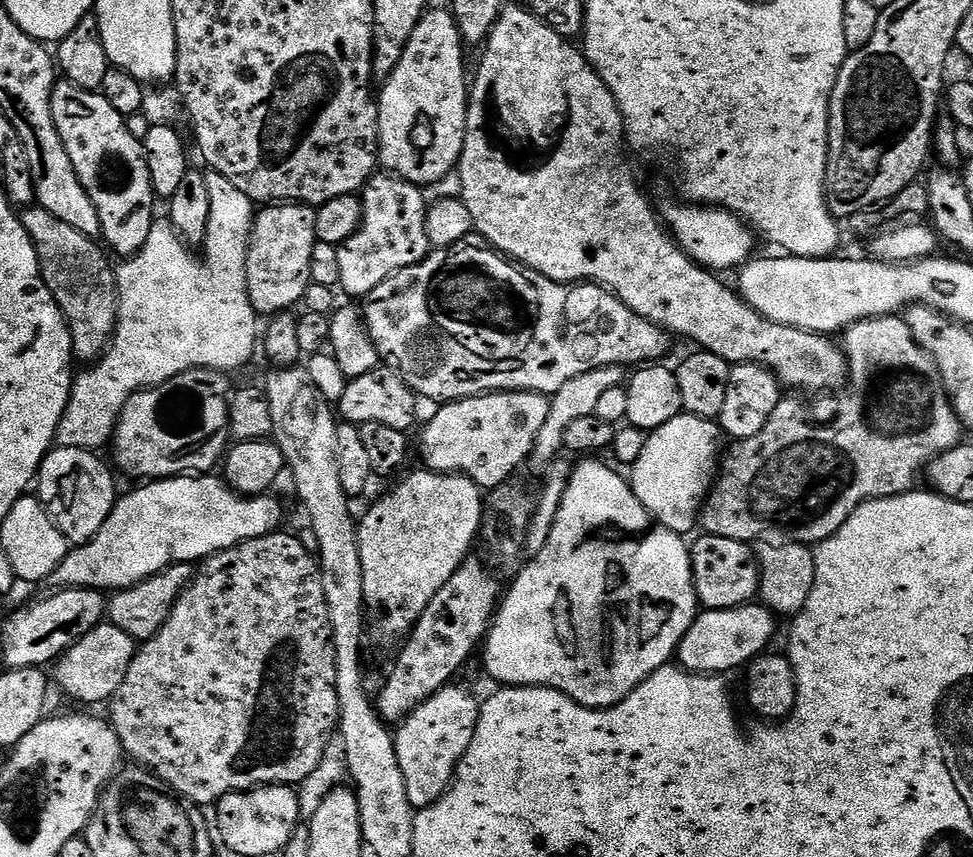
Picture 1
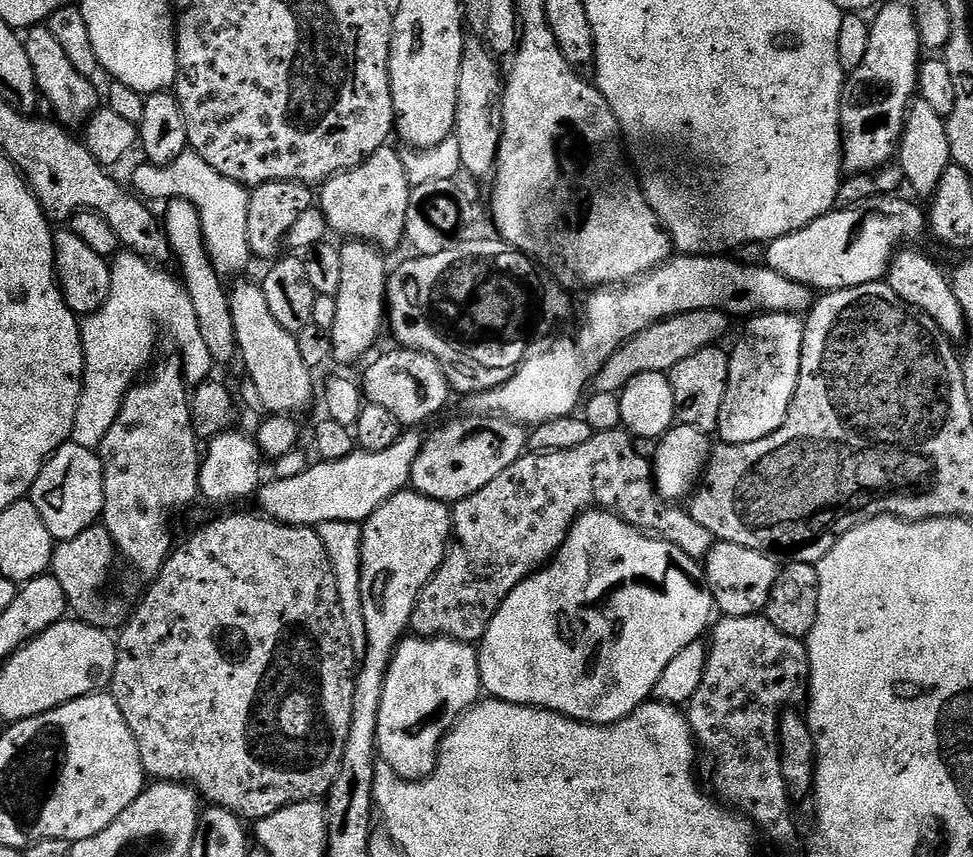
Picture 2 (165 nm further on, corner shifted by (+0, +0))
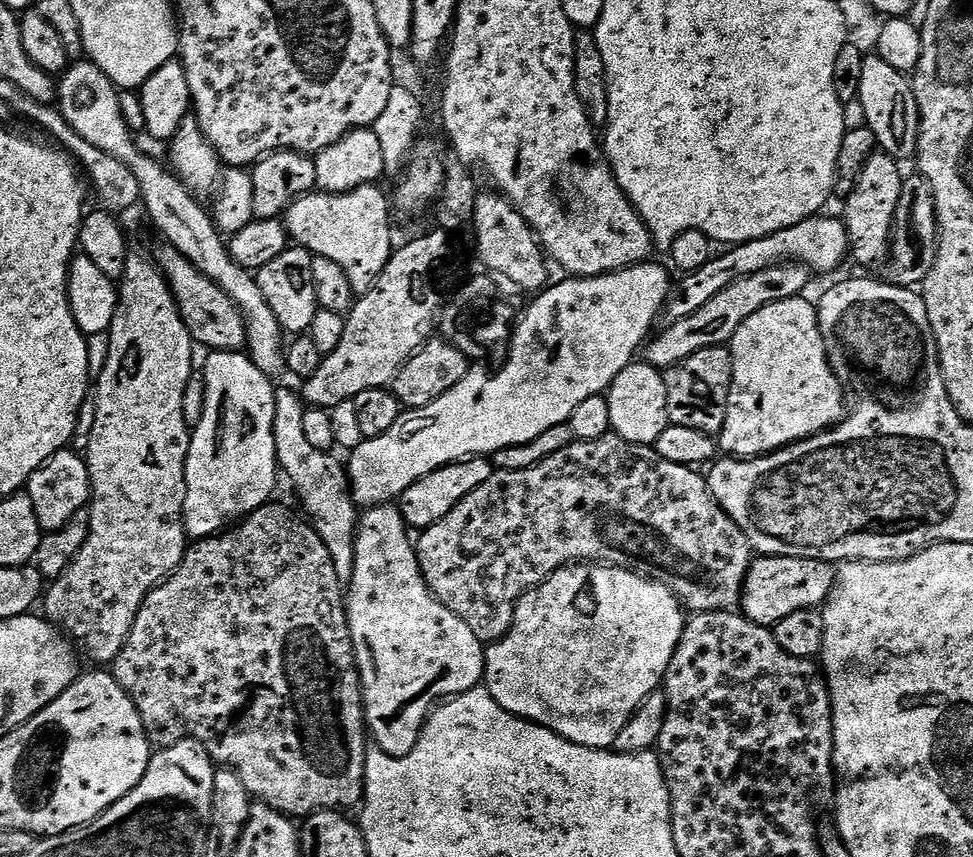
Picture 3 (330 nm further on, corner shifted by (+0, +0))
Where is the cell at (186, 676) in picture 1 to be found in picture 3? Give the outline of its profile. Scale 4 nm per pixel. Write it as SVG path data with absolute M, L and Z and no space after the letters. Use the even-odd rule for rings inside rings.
M277 502L263 504L258 510L251 512L249 516L243 517L235 526L229 527L223 532L217 532L215 536L208 536L205 540L193 543L185 552L182 562L178 565L172 575L162 584L156 585L152 593L142 602L138 618L122 646L122 650L116 655L115 660L110 665L112 677L126 690L126 694L134 702L138 714L144 723L144 729L148 735L148 742L153 746L167 746L176 744L180 740L197 740L197 742L208 751L208 756L217 765L232 769L242 778L242 786L246 786L249 796L257 801L264 803L267 808L272 808L275 812L281 812L282 815L289 818L307 818L314 812L330 812L333 810L348 810L344 808L355 809L364 799L364 775L368 767L368 758L370 755L370 736L366 731L366 721L364 718L364 694L360 691L360 672L356 668L356 655L352 649L352 635L348 629L348 610L346 607L346 592L338 578L338 570L334 570L334 562L330 559L330 550L326 550L326 542L318 538L316 531L312 529L307 519L295 516L288 508L283 508Z

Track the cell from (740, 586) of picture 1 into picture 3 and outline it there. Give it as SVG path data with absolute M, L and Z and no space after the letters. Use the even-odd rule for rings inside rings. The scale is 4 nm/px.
M760 556L753 559L740 595L742 614L750 622L774 626L798 610L819 609L827 604L836 583L836 568L827 560L807 560L789 556Z

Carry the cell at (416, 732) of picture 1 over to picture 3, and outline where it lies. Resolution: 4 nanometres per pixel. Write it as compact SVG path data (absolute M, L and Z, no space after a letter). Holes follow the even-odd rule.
M395 503L365 507L356 526L354 574L346 586L348 629L360 672L360 691L364 694L366 728L383 755L397 758L414 750L433 708L453 696L469 692L483 681L486 651L485 645L474 638L470 626L433 598L416 557L413 537L407 536L409 532Z

